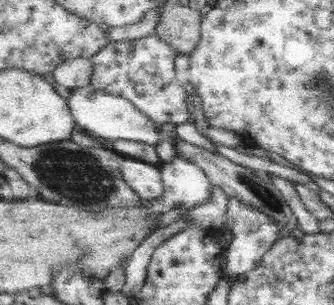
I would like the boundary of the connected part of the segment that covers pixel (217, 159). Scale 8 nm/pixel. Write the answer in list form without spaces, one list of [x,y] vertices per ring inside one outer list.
[[[178,137],[174,144],[178,155],[201,167],[211,180],[211,183],[223,189],[230,198],[236,197],[242,203],[251,205],[253,209],[261,211],[262,214],[269,215],[271,221],[280,227],[280,237],[278,239],[291,235],[291,230],[295,229],[297,225],[299,226],[298,217],[293,214],[282,191],[273,182],[263,181],[259,175],[255,175],[255,170],[233,163],[233,161],[230,161],[227,157],[223,157],[221,154],[216,154],[203,147],[192,145]]]

